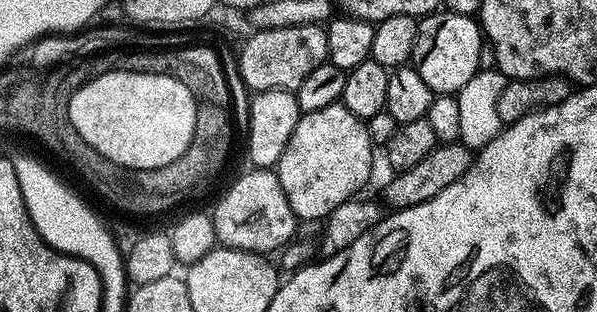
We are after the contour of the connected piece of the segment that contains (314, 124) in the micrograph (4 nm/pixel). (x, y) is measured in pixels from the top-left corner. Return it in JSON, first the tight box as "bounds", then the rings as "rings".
{"bounds":[275,102,375,221],"rings":[[[338,102],[323,106],[323,110],[311,110],[302,114],[275,166],[277,177],[283,186],[283,194],[287,194],[287,202],[298,221],[324,221],[340,204],[354,199],[373,172],[373,152],[375,145],[367,134],[365,121],[351,114],[345,104]]]}

